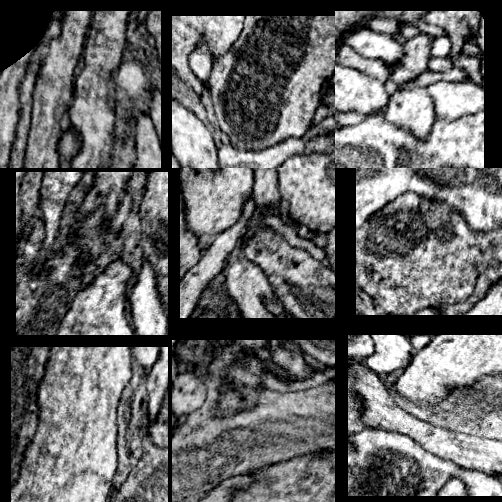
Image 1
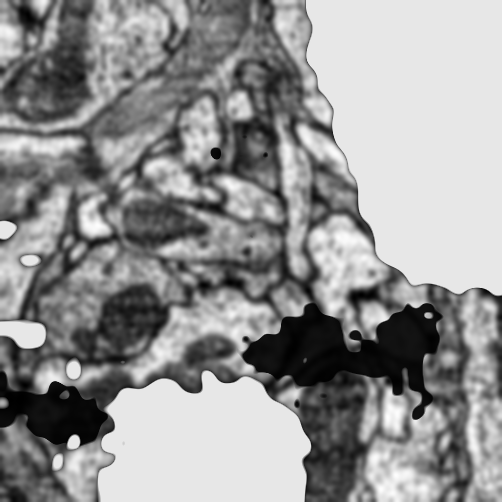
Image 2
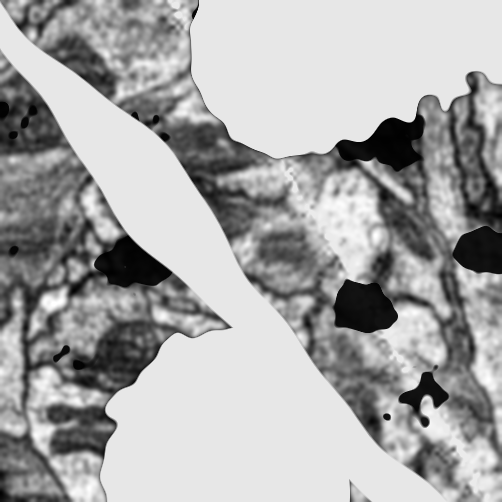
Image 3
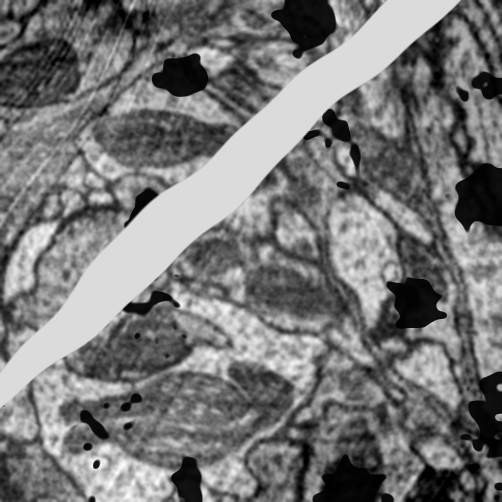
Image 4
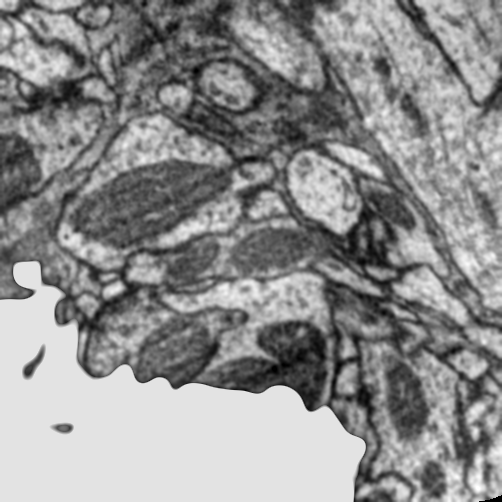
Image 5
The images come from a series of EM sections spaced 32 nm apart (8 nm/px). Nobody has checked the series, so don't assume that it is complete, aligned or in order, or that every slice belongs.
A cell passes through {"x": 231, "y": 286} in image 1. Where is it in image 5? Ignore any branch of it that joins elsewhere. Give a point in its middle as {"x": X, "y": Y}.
{"x": 267, "y": 204}

